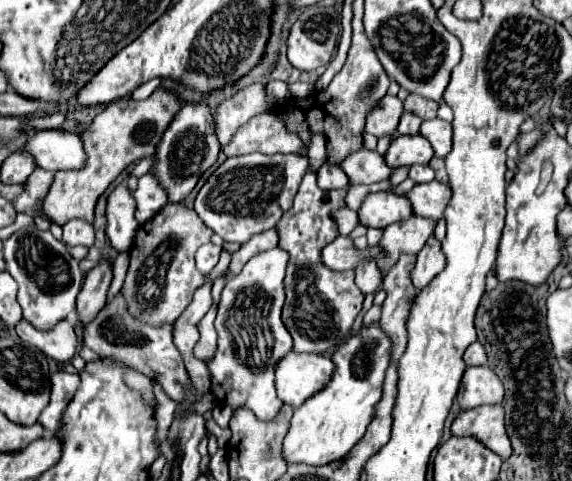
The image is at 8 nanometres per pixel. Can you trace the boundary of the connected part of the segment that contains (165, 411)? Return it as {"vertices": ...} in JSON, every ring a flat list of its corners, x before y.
{"vertices":[[156,382,152,386,154,398,156,398,156,420,158,420,158,444,164,440,166,436,166,426,170,424,170,420,174,418,174,410,176,410,176,402,164,392,164,388,160,388]]}

